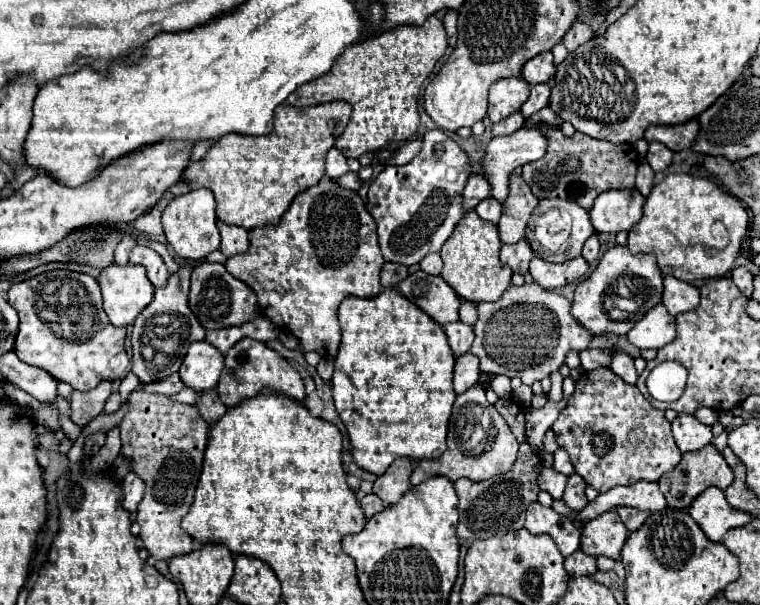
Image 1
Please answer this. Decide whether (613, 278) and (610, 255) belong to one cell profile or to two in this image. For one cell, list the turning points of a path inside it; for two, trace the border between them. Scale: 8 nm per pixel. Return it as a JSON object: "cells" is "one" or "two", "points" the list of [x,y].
{"cells":"one","points":[[618,266]]}

